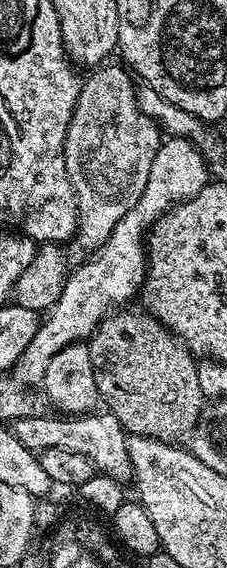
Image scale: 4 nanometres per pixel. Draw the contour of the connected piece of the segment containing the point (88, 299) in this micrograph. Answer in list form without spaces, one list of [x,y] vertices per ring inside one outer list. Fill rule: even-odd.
[[[170,136],[163,141],[156,152],[156,160],[152,160],[152,169],[148,172],[148,182],[140,200],[136,200],[132,209],[116,223],[110,239],[101,248],[93,251],[83,266],[78,266],[75,270],[73,267],[67,273],[60,300],[56,300],[56,304],[45,315],[36,336],[32,336],[32,344],[24,348],[18,361],[16,374],[23,383],[41,383],[48,368],[48,360],[56,356],[60,348],[89,339],[103,318],[111,313],[110,305],[113,302],[122,302],[133,294],[135,297],[145,277],[148,261],[144,232],[149,231],[170,209],[172,203],[186,202],[208,185],[208,162],[202,159],[198,150],[201,149],[189,138]]]

